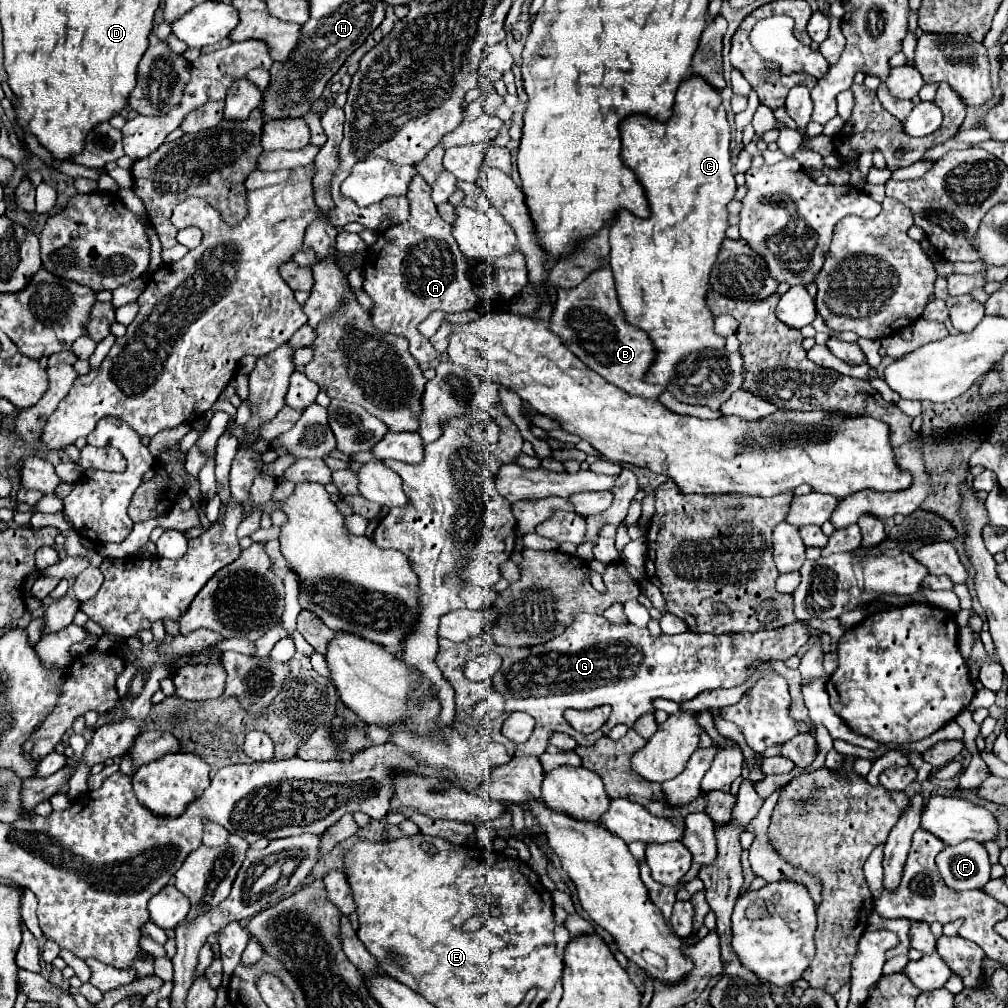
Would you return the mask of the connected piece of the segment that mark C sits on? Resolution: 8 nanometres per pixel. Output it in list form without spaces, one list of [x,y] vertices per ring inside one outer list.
[[[690,77],[686,79],[678,93],[676,93],[676,103],[674,103],[674,113],[670,117],[668,123],[656,123],[654,119],[648,119],[644,115],[634,115],[630,119],[626,119],[622,125],[622,159],[624,163],[628,163],[628,167],[638,175],[640,183],[644,185],[644,191],[646,191],[646,197],[648,197],[648,203],[650,203],[650,219],[638,219],[634,217],[632,213],[628,211],[620,211],[620,217],[616,217],[616,221],[612,223],[612,229],[610,229],[610,269],[614,273],[614,281],[616,281],[616,291],[618,291],[618,303],[620,303],[620,309],[626,317],[626,321],[638,329],[644,329],[648,337],[652,337],[654,341],[654,347],[656,347],[656,359],[652,361],[652,367],[648,369],[648,375],[646,379],[650,383],[658,383],[658,385],[664,385],[666,391],[670,391],[680,403],[688,403],[688,405],[706,405],[710,407],[712,411],[720,409],[720,405],[724,401],[730,399],[730,395],[734,391],[738,391],[742,387],[742,379],[744,379],[744,361],[740,359],[740,353],[728,353],[728,355],[708,355],[712,351],[720,351],[724,353],[724,345],[726,345],[726,339],[722,335],[718,335],[714,331],[714,317],[712,313],[708,311],[708,305],[706,305],[706,295],[710,291],[708,287],[708,279],[710,279],[710,271],[712,271],[712,265],[716,263],[716,255],[720,251],[720,243],[726,239],[726,229],[728,229],[728,203],[734,199],[734,193],[736,193],[736,181],[734,181],[734,173],[732,173],[732,159],[730,159],[730,125],[728,125],[728,119],[726,119],[726,111],[722,107],[722,99],[720,99],[720,93],[716,89],[712,89],[706,81],[702,81],[700,77]]]

